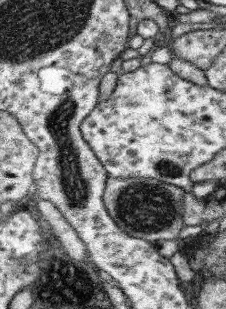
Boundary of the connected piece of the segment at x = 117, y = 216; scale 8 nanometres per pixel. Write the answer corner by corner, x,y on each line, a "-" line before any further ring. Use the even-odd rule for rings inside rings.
107,178
103,202
116,225
128,235
153,242
159,239
177,239
184,227
182,198
185,190
150,178

